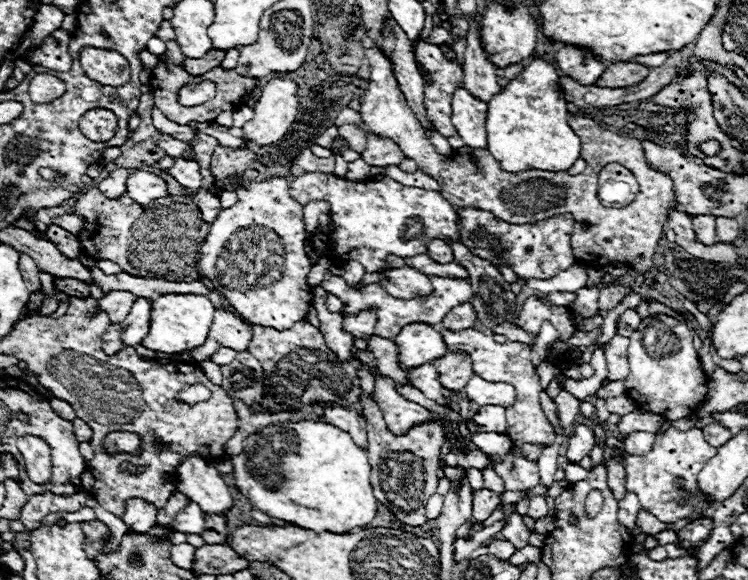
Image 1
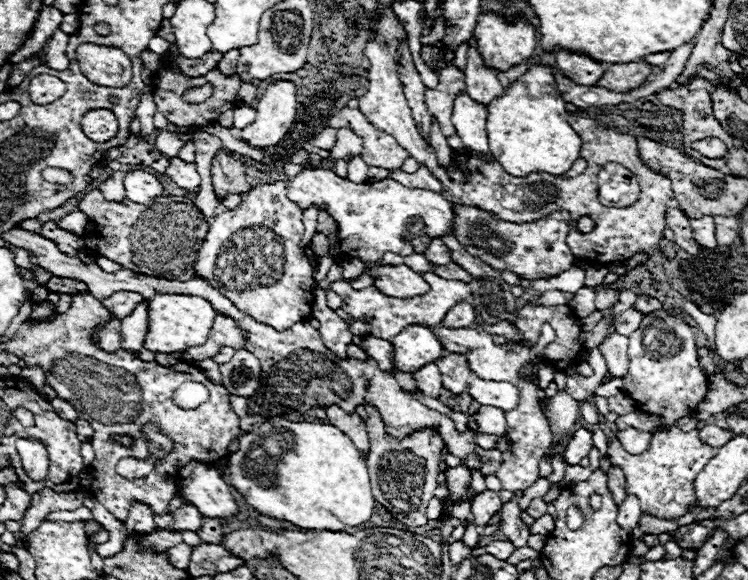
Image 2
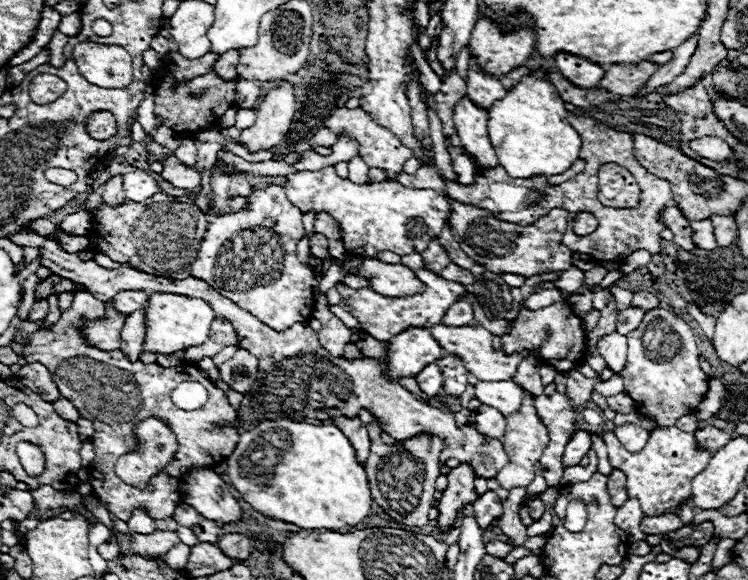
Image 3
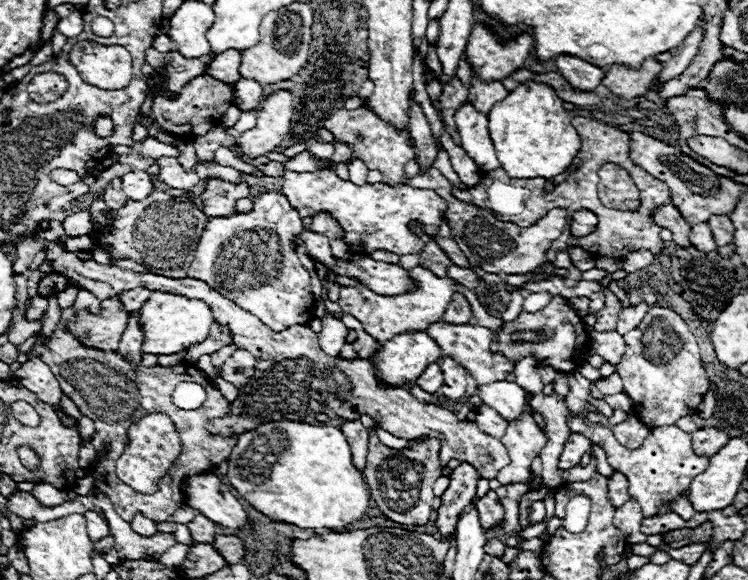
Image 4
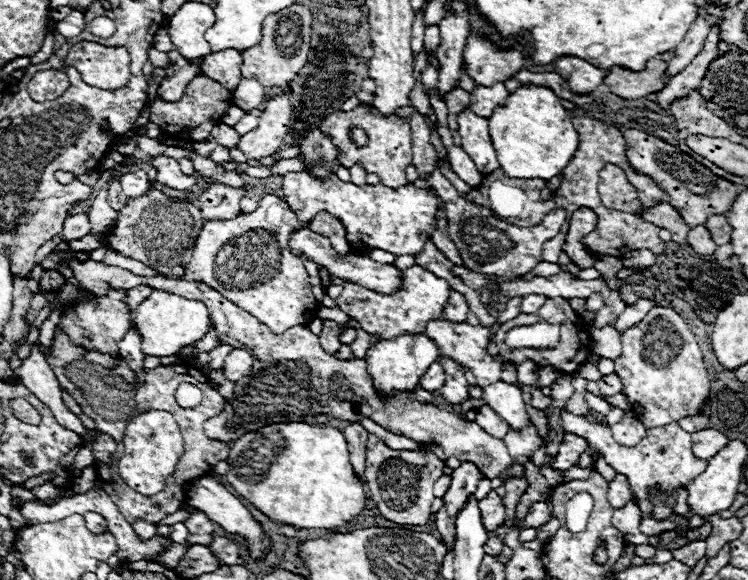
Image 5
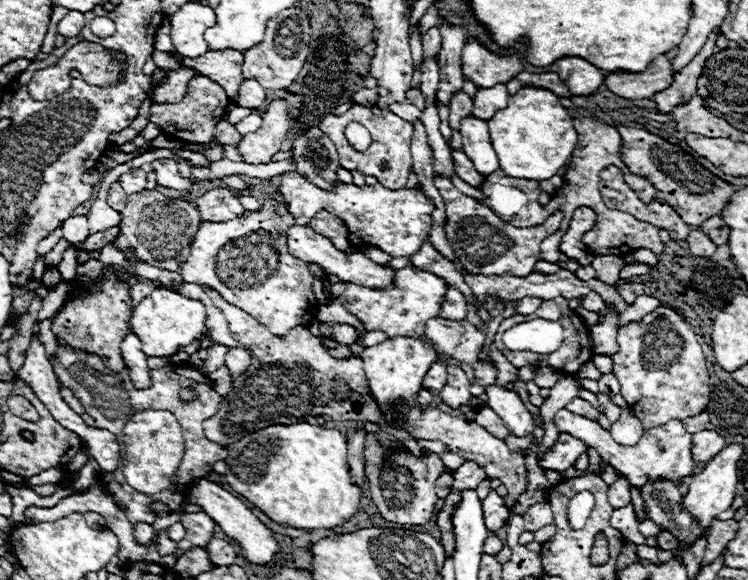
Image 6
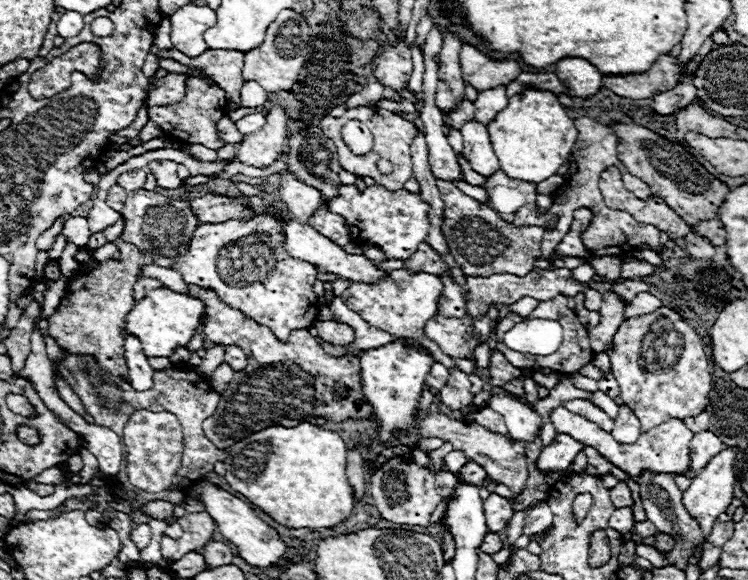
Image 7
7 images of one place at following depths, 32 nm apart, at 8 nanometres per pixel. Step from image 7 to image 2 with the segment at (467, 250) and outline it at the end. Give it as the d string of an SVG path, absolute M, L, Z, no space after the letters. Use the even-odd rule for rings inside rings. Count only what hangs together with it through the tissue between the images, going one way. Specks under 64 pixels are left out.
M420 166L414 174L408 174L408 172L402 172L402 170L398 170L398 172L392 172L390 174L394 180L398 180L400 184L404 184L404 186L416 186L416 188L428 188L428 190L436 190L436 192L440 192L442 194L442 184L440 184L440 180L428 170L428 168L424 168L424 166ZM454 204L452 208L456 210L454 218L456 240L468 250L468 254L480 258L498 272L510 270L526 280L532 280L532 278L556 276L574 264L574 254L566 246L566 234L572 222L566 210L556 210L548 218L542 218L540 222L520 226L498 220L494 214L488 214L486 210L474 206Z

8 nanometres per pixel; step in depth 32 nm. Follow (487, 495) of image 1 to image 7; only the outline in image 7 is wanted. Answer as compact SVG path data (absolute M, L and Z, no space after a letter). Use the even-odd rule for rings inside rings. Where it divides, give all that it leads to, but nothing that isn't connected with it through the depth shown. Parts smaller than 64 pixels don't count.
M490 494L488 500L484 500L484 514L486 514L486 526L490 532L500 532L510 522L514 510L510 502L498 494Z

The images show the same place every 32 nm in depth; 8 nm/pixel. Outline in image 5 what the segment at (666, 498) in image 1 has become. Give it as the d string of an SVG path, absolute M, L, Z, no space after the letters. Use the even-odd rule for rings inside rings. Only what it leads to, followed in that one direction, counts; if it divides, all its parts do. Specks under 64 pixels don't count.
M566 410L560 412L560 418L562 418L562 428L566 432L572 432L576 436L582 436L590 448L598 450L604 460L620 474L624 474L630 482L630 490L638 496L640 500L640 510L644 516L650 516L652 512L652 506L648 502L648 494L646 494L646 488L652 488L656 484L660 484L662 488L680 488L680 486L686 486L686 482L690 482L692 478L696 478L696 474L700 474L708 462L704 460L698 460L694 458L692 454L692 442L690 442L690 434L686 430L680 428L678 422L670 422L668 426L658 426L658 428L650 428L648 434L640 440L638 446L634 448L628 448L628 446L622 446L618 444L612 434L610 434L610 428L598 424L598 422L592 422L588 420L586 416L574 416Z

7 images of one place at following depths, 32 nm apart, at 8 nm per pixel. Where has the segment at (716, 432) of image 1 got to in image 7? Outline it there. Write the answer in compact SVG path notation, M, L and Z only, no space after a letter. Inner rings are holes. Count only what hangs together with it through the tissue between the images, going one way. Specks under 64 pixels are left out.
M698 432L692 438L692 462L688 466L688 478L694 478L698 474L698 470L702 470L702 466L706 466L720 450L724 450L726 446L720 442L720 438L714 432Z

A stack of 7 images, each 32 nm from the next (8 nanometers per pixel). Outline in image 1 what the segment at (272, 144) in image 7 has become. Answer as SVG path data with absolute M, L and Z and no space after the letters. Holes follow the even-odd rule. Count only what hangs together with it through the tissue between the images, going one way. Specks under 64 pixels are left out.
M288 78L270 80L254 104L254 118L242 128L244 138L268 146L284 138L298 112L298 86Z

